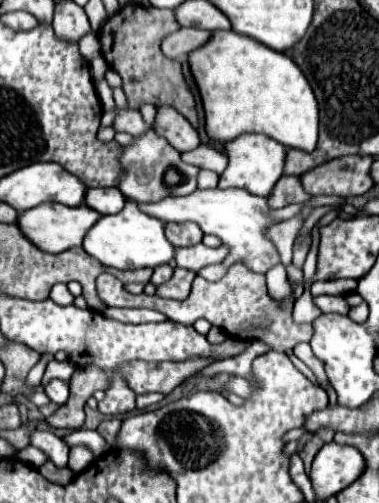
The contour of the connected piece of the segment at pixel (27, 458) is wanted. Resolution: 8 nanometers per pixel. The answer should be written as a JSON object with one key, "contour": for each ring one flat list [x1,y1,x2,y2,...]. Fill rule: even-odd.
{"contour":[[27,446,27,448,19,450,19,452,17,452,17,458,23,460,25,464,35,466,35,468,39,468,43,462,47,462,47,456,45,456,39,448,33,448,33,446]]}

